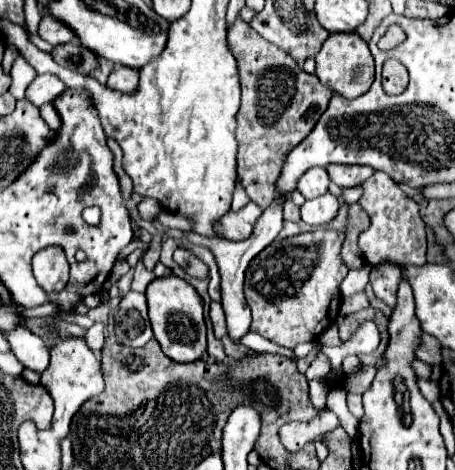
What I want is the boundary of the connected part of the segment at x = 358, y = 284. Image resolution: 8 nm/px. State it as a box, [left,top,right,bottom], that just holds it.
[339,264,373,299]

